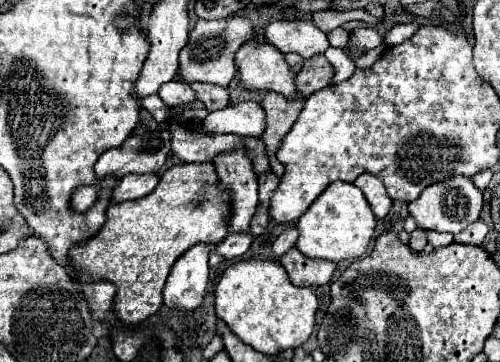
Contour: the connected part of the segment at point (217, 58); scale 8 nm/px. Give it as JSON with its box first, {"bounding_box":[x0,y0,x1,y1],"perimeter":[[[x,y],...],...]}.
{"bounding_box":[179,16,257,88],"perimeter":[[[229,16],[219,20],[199,20],[189,36],[187,46],[181,50],[179,72],[183,74],[185,82],[209,82],[209,84],[219,84],[223,88],[229,88],[229,82],[237,74],[235,54],[245,42],[251,40],[257,40],[257,36],[249,18]]]}

